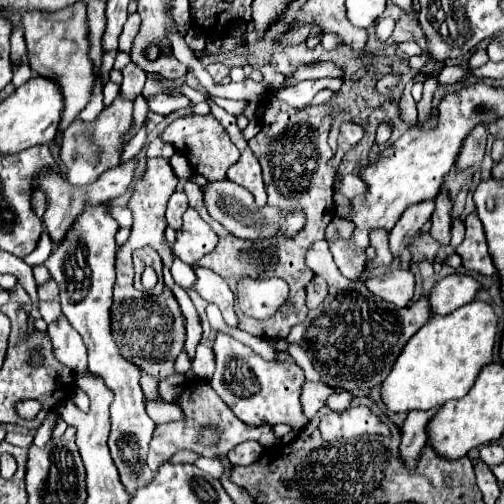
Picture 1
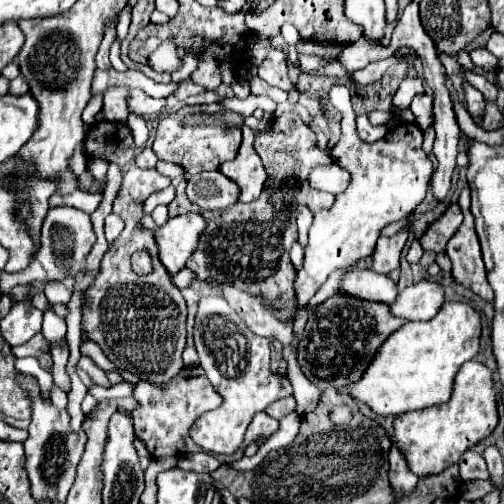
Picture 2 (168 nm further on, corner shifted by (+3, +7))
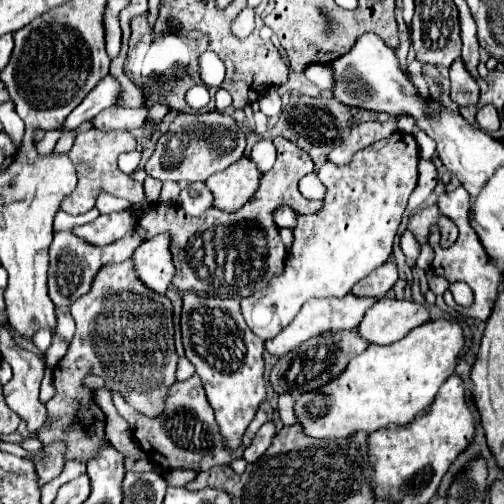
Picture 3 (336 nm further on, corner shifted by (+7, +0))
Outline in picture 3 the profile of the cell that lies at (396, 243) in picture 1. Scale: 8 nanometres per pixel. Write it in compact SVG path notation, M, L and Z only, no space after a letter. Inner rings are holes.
M390 258L388 262L384 262L382 266L378 266L376 270L372 270L368 276L364 276L354 288L352 292L356 292L358 296L374 296L374 298L382 298L382 294L386 294L398 280L398 268L396 268L396 260Z

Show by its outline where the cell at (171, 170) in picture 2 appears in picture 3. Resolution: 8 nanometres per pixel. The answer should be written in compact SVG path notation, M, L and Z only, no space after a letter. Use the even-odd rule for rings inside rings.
M148 176L146 182L144 182L144 190L146 190L146 200L148 202L158 202L158 196L160 196L160 190L162 190L162 182Z

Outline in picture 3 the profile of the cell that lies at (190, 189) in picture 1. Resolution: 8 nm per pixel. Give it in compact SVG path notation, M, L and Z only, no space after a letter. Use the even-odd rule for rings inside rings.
M282 136L274 138L278 150L272 170L264 172L260 178L260 188L238 212L222 212L218 208L208 208L202 216L188 216L180 206L152 204L150 212L138 222L148 230L148 238L168 232L172 236L172 256L176 266L176 276L172 284L180 292L192 292L196 296L250 296L254 290L262 290L274 276L284 272L286 248L278 236L278 226L274 222L274 212L280 206L294 208L320 208L324 202L306 200L298 192L298 180L312 172L310 156L290 140Z

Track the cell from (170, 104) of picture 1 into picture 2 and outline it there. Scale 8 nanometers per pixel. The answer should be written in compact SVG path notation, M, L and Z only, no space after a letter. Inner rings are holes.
M132 89L128 93L128 111L134 115L156 115L166 107L166 99L154 99L142 93L140 89Z

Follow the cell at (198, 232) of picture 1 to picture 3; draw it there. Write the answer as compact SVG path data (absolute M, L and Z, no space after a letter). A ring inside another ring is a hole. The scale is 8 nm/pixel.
M158 234L150 240L146 240L136 252L132 254L132 262L136 264L136 272L148 288L154 292L164 294L168 286L172 284L172 278L176 274L172 252L170 252L172 238L168 234Z

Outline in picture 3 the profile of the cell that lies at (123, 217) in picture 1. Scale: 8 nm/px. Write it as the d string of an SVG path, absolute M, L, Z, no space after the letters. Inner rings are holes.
M92 208L92 210L84 212L84 214L78 214L78 216L74 216L74 214L66 214L64 210L60 210L60 212L56 214L56 220L54 220L54 230L72 228L72 226L80 226L80 224L92 222L96 216L98 216L98 210L96 210L96 208Z

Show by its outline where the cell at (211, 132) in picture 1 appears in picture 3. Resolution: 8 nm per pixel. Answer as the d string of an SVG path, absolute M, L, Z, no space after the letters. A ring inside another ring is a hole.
M226 112L178 114L178 118L170 124L168 132L158 138L156 150L146 162L146 174L162 182L204 182L208 180L208 176L226 170L230 164L240 160L244 154L244 146L244 132L238 128L236 120Z

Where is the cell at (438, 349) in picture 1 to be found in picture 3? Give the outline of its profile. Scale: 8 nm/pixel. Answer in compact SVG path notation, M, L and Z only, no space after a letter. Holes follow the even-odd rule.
M444 318L430 320L422 326L416 326L398 342L392 342L386 346L372 344L366 348L364 354L352 358L352 364L348 364L348 368L336 380L332 380L332 384L306 392L298 398L296 402L298 424L302 424L304 432L308 432L308 436L312 438L344 438L360 430L372 434L390 424L404 426L412 422L420 412L432 406L432 400L436 398L438 388L454 374L456 360L462 348L464 348L462 326L454 320L444 320Z

